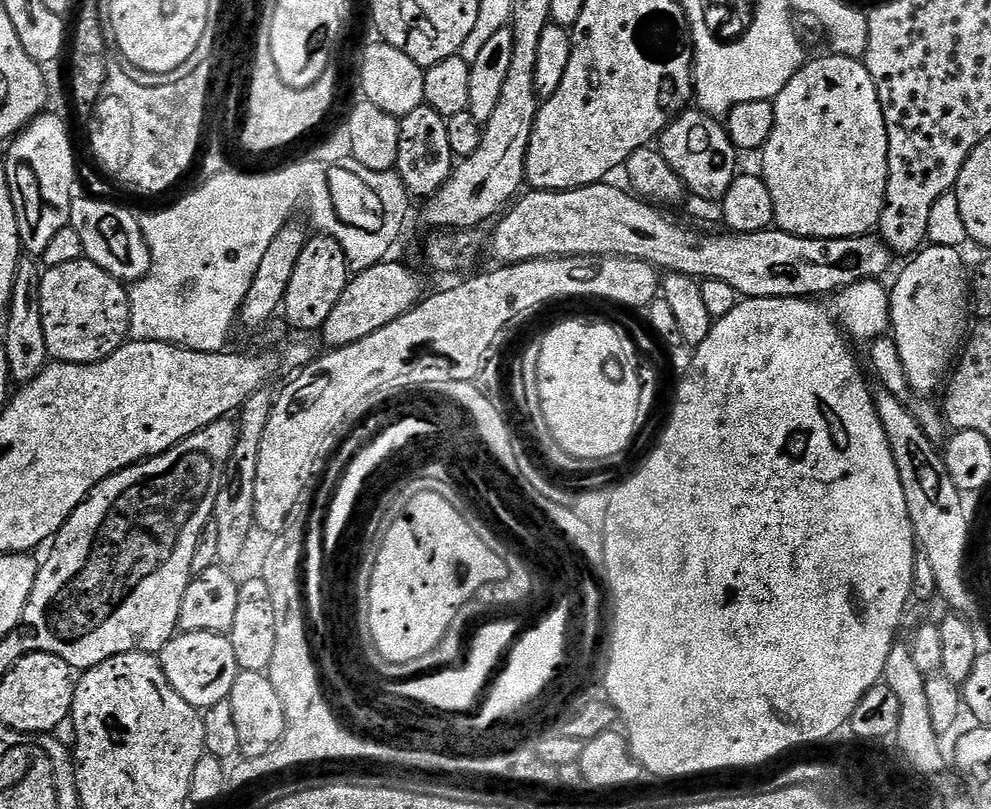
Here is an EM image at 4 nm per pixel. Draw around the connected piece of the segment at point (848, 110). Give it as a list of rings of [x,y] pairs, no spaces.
[[[827,54],[817,60],[809,59],[797,73],[790,78],[783,87],[782,92],[776,96],[773,103],[773,130],[764,143],[762,155],[764,155],[764,172],[762,179],[770,190],[770,198],[774,198],[774,224],[779,231],[789,232],[795,236],[806,238],[850,238],[851,236],[869,235],[879,225],[880,215],[884,209],[886,198],[886,182],[888,181],[888,135],[886,134],[886,122],[882,118],[882,106],[878,102],[878,90],[874,90],[874,78],[866,70],[863,59],[854,57]]]

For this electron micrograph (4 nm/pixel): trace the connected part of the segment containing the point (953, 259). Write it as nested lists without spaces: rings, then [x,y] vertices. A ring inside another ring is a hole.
[[[927,245],[922,248],[898,276],[890,294],[891,335],[898,346],[903,372],[915,393],[931,395],[943,385],[968,332],[970,316],[970,280],[966,278],[964,260],[958,248],[937,248]]]

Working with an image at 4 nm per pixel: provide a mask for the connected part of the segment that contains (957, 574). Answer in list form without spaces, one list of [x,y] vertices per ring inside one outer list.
[[[883,390],[877,391],[874,399],[882,430],[886,430],[886,442],[890,442],[890,454],[894,454],[898,478],[902,478],[906,510],[910,514],[919,551],[930,558],[930,567],[934,569],[939,599],[944,599],[952,607],[949,609],[953,613],[967,613],[967,608],[972,604],[972,596],[964,581],[964,559],[968,556],[968,512],[964,509],[965,497],[960,488],[954,486],[944,465],[941,449],[924,433],[907,405],[894,398],[894,394]]]

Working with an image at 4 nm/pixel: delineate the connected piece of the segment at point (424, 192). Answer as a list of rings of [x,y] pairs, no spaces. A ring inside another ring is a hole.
[[[430,107],[410,110],[410,114],[399,117],[398,162],[394,169],[408,187],[409,197],[427,198],[440,192],[452,177],[454,157],[450,150],[450,138],[446,134],[447,119]]]

